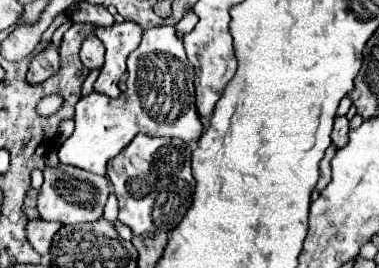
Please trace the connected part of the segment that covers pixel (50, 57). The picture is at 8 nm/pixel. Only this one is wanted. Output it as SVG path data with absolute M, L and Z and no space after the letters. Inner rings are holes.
M50 42L42 52L38 52L32 62L30 62L29 70L26 74L26 80L30 84L38 84L44 82L46 78L50 78L52 74L56 74L60 68L60 58L58 58L58 48Z

